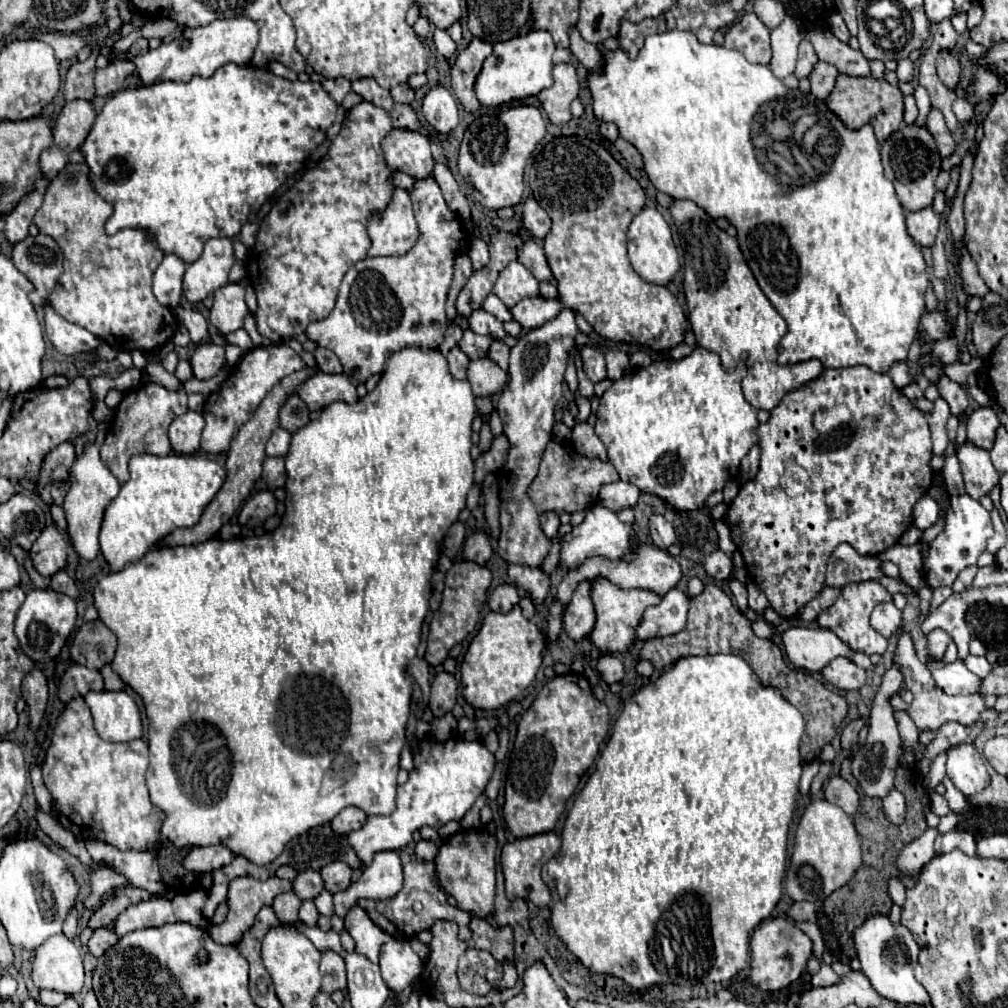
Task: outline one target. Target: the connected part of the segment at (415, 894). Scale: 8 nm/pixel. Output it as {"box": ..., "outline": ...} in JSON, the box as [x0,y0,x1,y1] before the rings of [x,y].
{"box":[358,859,470,941],"outline":[[[412,859],[406,867],[404,867],[404,889],[398,893],[398,897],[392,899],[392,913],[386,913],[390,901],[370,901],[370,899],[358,899],[358,905],[370,915],[370,919],[382,927],[384,931],[388,931],[392,937],[400,937],[400,939],[408,939],[414,933],[418,933],[420,929],[430,929],[436,921],[444,919],[444,915],[450,913],[450,917],[458,923],[460,927],[460,939],[466,941],[470,939],[470,931],[468,931],[468,921],[470,921],[470,913],[460,911],[460,909],[450,909],[448,911],[448,901],[446,895],[440,891],[440,887],[436,887],[436,877],[434,877],[434,863],[418,863],[416,859]]]}

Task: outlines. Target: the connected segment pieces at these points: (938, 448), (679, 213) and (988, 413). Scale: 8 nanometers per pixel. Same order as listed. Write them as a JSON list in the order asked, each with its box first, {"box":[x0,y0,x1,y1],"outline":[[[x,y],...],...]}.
[{"box":[928,397,950,455],"outline":[[[940,397],[934,401],[934,411],[932,415],[928,417],[928,423],[930,423],[930,431],[932,431],[932,451],[934,455],[942,455],[948,447],[948,435],[946,435],[946,421],[950,417],[950,407],[948,403]]]},{"box":[670,201,824,411],"outline":[[[674,201],[670,213],[682,237],[684,293],[688,321],[696,343],[704,349],[716,351],[724,367],[738,365],[742,359],[748,359],[746,367],[750,373],[742,381],[742,393],[752,407],[772,411],[784,395],[818,379],[824,373],[824,365],[820,361],[816,361],[816,367],[808,367],[808,361],[783,367],[778,365],[778,345],[786,335],[786,321],[760,291],[750,267],[744,263],[736,239],[720,231],[704,211],[700,217],[700,207],[694,201]]]},{"box":[966,407,1000,451],"outline":[[[982,407],[968,417],[966,427],[968,427],[970,443],[974,443],[984,451],[990,451],[994,445],[994,435],[996,435],[996,429],[1000,427],[1000,421],[990,407]]]}]

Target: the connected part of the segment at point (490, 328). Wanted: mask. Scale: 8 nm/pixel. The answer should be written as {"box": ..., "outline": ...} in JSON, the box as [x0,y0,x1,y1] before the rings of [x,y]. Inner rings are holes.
{"box":[468,309,516,347],"outline":[[[476,309],[476,311],[468,317],[468,321],[470,321],[470,329],[472,329],[474,333],[478,333],[478,335],[492,335],[492,337],[496,337],[496,339],[502,339],[502,341],[508,343],[510,347],[516,345],[516,339],[504,333],[502,323],[500,323],[494,315],[486,313],[484,309]]]}

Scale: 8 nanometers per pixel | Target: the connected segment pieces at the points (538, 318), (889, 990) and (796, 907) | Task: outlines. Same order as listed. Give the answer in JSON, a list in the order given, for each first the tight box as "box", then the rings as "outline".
[{"box":[510,295,562,329],"outline":[[[536,295],[536,297],[522,299],[510,311],[524,329],[534,329],[534,327],[540,327],[542,323],[554,319],[562,311],[562,303],[560,303],[560,299],[544,299],[542,295]]]},{"box":[854,915,930,1007],"outline":[[[872,915],[866,919],[862,927],[856,929],[854,945],[858,951],[858,959],[862,963],[862,973],[870,979],[878,995],[902,1005],[920,1005],[920,1007],[930,1005],[926,989],[914,979],[912,973],[914,963],[918,959],[918,947],[906,927],[892,925],[890,919],[884,915]]]},{"box":[790,901,816,923],"outline":[[[808,901],[794,903],[790,907],[790,917],[794,921],[810,921],[810,923],[816,923],[816,905],[814,903],[808,903]]]}]

